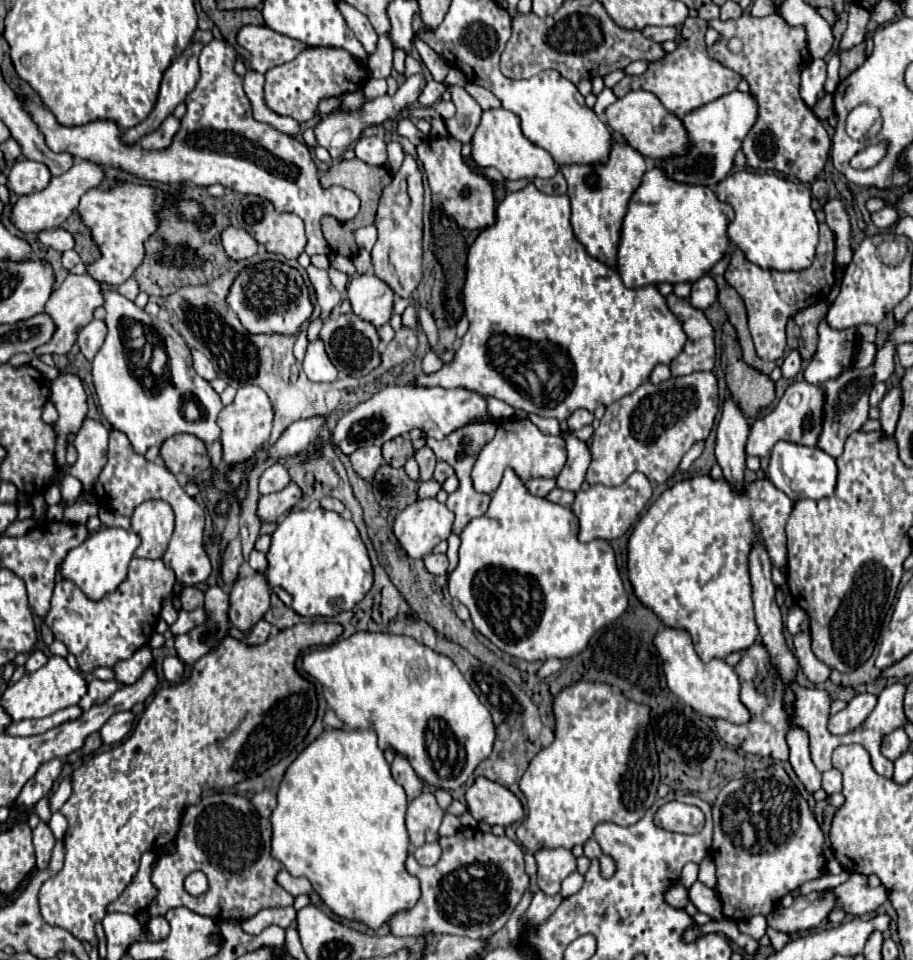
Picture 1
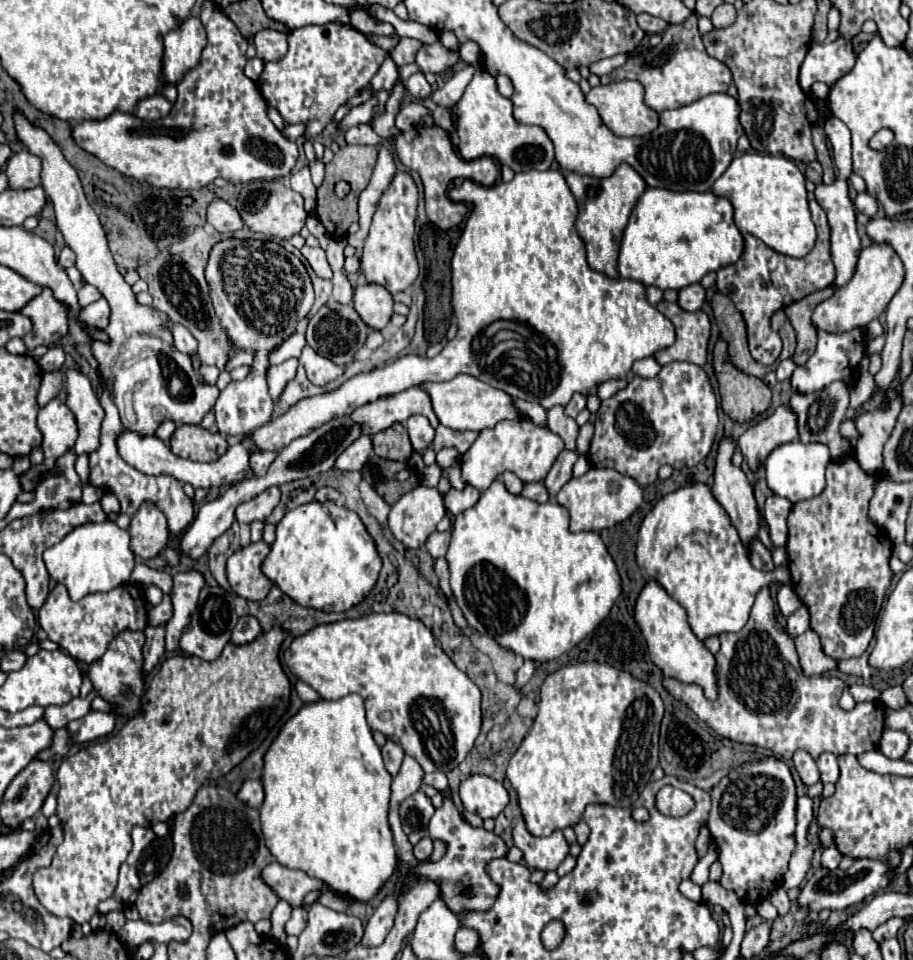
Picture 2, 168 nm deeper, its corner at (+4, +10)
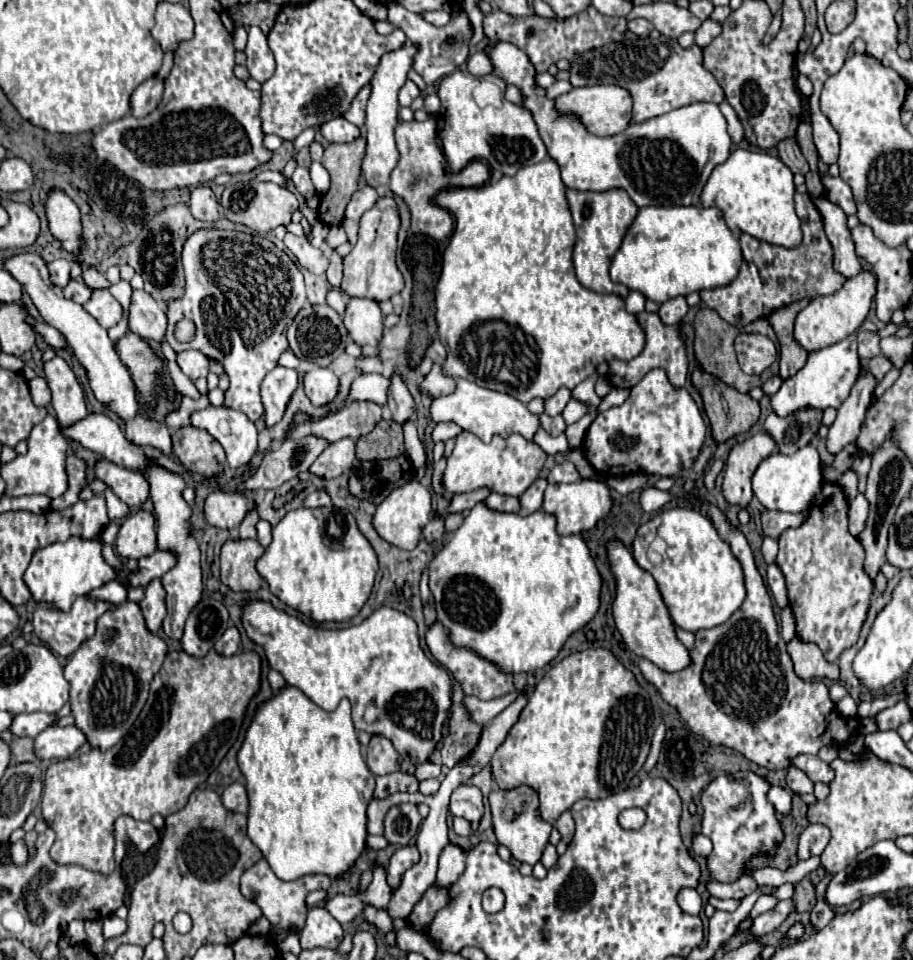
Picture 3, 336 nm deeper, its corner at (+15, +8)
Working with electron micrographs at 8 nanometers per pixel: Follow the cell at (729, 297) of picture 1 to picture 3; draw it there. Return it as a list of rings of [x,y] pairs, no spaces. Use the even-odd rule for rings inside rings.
[[[702,307],[698,313],[696,313],[696,319],[694,319],[694,355],[696,355],[696,361],[698,365],[718,377],[720,381],[724,381],[726,385],[738,389],[740,393],[748,393],[752,387],[760,387],[764,385],[767,379],[771,376],[778,374],[779,371],[779,359],[777,359],[770,368],[767,368],[760,375],[746,375],[738,361],[736,361],[736,353],[734,353],[734,339],[736,335],[740,333],[738,327],[732,327],[728,323],[724,323],[724,319],[720,319],[716,315],[716,311],[708,311],[708,307]]]

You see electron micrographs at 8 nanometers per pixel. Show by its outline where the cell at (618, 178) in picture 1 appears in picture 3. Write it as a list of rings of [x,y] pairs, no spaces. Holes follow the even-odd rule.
[[[568,189],[566,197],[570,203],[574,227],[578,233],[578,241],[574,247],[574,269],[576,269],[578,281],[590,291],[614,293],[614,295],[620,295],[622,299],[626,299],[628,287],[614,283],[608,275],[608,269],[610,269],[610,261],[616,255],[628,227],[632,225],[632,221],[638,215],[638,207],[632,203],[628,193],[620,191],[620,189],[612,189],[606,193],[590,193],[590,191],[578,193],[574,189]]]

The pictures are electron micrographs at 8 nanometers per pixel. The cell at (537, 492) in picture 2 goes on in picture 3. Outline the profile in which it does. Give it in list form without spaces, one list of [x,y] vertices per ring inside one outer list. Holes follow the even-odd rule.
[[[490,493],[482,503],[488,509],[500,511],[500,513],[516,513],[520,509],[518,497],[506,497],[506,495],[496,495],[496,493]]]

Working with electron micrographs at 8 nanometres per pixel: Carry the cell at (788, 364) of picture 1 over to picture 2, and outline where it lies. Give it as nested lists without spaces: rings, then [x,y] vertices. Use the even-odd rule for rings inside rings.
[[[783,359],[783,361],[779,361],[777,371],[775,371],[775,373],[777,373],[777,381],[785,381],[785,379],[789,379],[795,367],[797,367],[797,365],[793,363],[793,359]]]

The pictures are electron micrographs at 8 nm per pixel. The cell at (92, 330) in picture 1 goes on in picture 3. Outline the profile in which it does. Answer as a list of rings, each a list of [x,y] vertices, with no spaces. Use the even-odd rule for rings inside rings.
[[[94,289],[92,297],[84,303],[84,309],[98,319],[104,329],[114,327],[122,319],[122,305],[110,295],[108,289]]]

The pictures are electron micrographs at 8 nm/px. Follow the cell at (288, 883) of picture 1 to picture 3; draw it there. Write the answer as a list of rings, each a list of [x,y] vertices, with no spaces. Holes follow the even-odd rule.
[[[260,859],[258,863],[254,863],[248,871],[244,871],[242,879],[240,879],[240,891],[246,899],[254,901],[260,909],[262,915],[270,921],[270,925],[278,931],[278,943],[284,941],[290,933],[300,933],[306,921],[306,897],[308,893],[316,891],[316,889],[328,889],[330,887],[330,877],[326,875],[304,875],[296,881],[282,881],[274,875],[274,871],[270,869],[266,859]]]

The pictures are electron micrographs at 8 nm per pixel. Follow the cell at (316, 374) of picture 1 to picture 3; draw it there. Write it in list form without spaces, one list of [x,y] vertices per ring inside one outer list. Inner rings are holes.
[[[314,367],[304,377],[304,389],[306,389],[306,395],[312,401],[312,405],[324,407],[324,405],[332,403],[334,397],[338,395],[340,381],[330,369]]]

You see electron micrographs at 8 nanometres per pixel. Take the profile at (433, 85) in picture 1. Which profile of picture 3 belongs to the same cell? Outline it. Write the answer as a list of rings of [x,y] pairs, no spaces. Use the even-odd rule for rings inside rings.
[[[408,79],[408,81],[402,85],[400,93],[398,93],[398,103],[400,103],[400,107],[410,107],[410,103],[412,103],[418,95],[420,95],[420,89]]]

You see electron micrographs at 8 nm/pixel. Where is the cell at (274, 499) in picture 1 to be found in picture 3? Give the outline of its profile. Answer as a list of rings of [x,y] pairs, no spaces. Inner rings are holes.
[[[216,491],[210,493],[204,501],[204,519],[208,525],[220,529],[234,529],[240,525],[248,509],[252,509],[254,505],[256,503],[246,495]]]

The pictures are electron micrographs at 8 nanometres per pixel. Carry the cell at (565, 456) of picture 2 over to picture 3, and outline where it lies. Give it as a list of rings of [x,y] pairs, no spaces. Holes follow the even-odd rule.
[[[538,477],[528,489],[526,493],[520,497],[520,511],[518,515],[530,515],[534,511],[538,511],[542,507],[542,497],[544,497],[544,489],[546,489],[546,479],[544,477]]]

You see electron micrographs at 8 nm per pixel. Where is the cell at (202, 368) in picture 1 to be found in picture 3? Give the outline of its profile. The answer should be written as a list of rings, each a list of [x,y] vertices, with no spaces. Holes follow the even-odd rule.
[[[144,289],[132,291],[128,307],[128,329],[140,337],[164,341],[166,313]]]

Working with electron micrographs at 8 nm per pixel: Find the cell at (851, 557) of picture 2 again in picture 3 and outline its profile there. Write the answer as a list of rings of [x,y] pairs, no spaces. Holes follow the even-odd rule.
[[[826,483],[822,487],[822,493],[814,499],[814,503],[808,509],[808,519],[802,523],[802,527],[788,529],[780,535],[780,551],[776,557],[776,565],[782,569],[786,577],[788,597],[790,597],[790,609],[796,617],[796,631],[802,641],[816,643],[826,661],[836,661],[840,653],[848,647],[852,647],[858,641],[858,633],[866,621],[866,611],[870,605],[870,595],[874,591],[874,581],[864,575],[864,549],[860,547],[860,541],[848,533],[848,503],[838,485]]]

